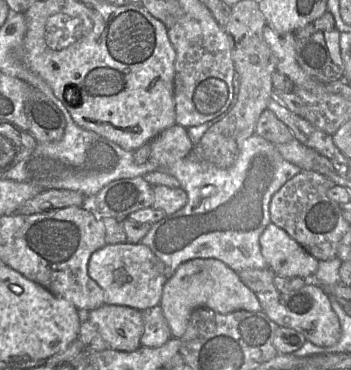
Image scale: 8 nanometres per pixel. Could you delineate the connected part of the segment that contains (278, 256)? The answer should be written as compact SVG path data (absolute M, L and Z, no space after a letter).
M271 222L260 235L259 243L264 259L276 275L314 278L319 260L282 228Z

